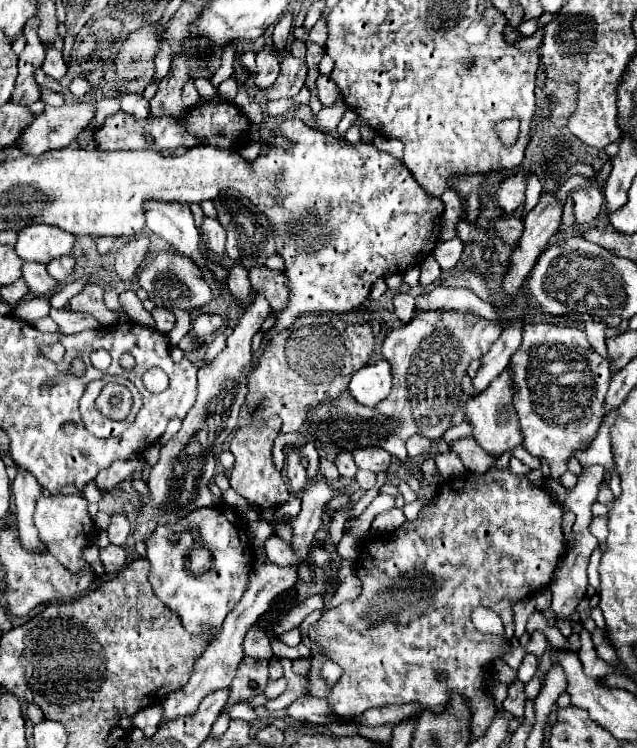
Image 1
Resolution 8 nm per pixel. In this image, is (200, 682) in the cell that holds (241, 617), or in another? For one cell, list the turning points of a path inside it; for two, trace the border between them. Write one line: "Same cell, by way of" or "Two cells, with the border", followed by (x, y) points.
Same cell, by way of (225, 651)

